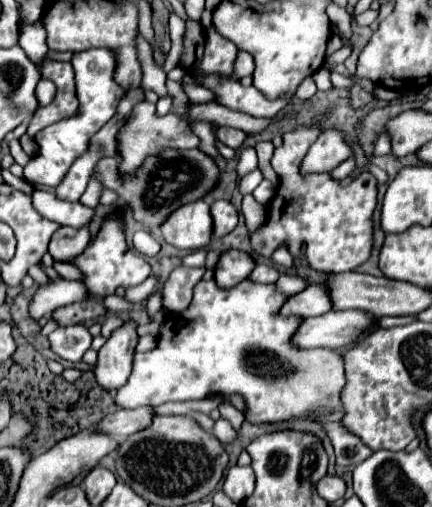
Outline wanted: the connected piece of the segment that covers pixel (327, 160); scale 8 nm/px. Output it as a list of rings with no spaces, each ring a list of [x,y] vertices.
[[[326,131],[322,133],[310,147],[308,155],[300,165],[300,173],[330,173],[342,161],[346,161],[352,151],[346,145],[342,131]]]

